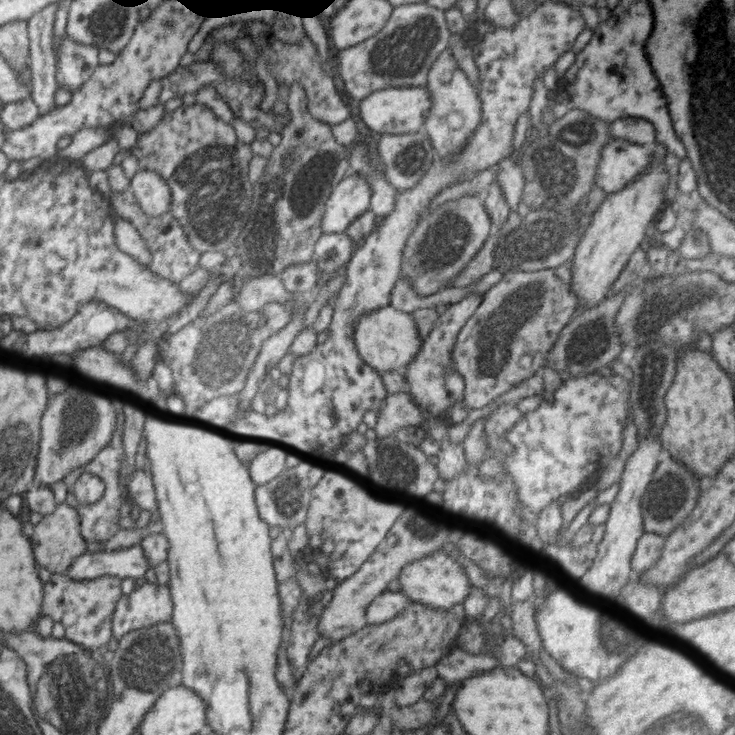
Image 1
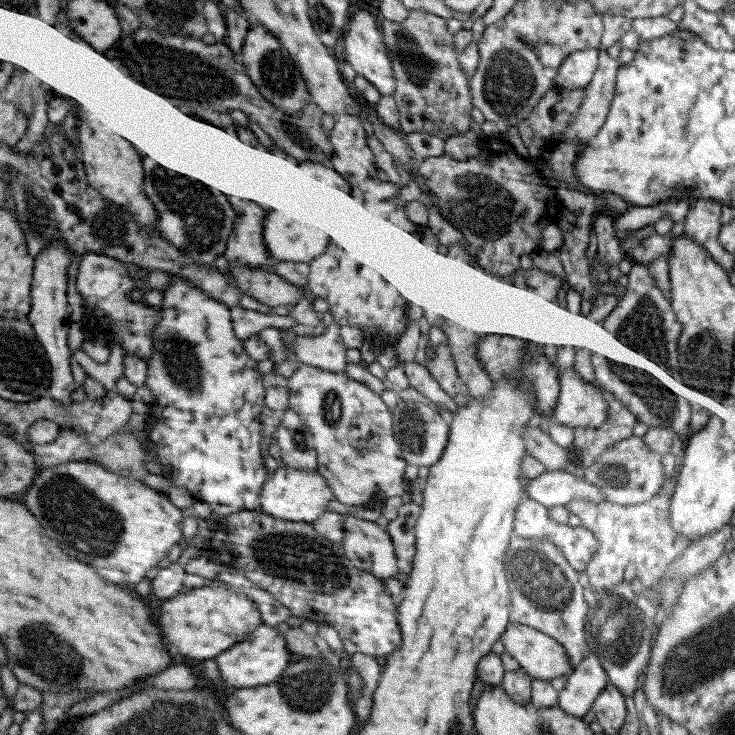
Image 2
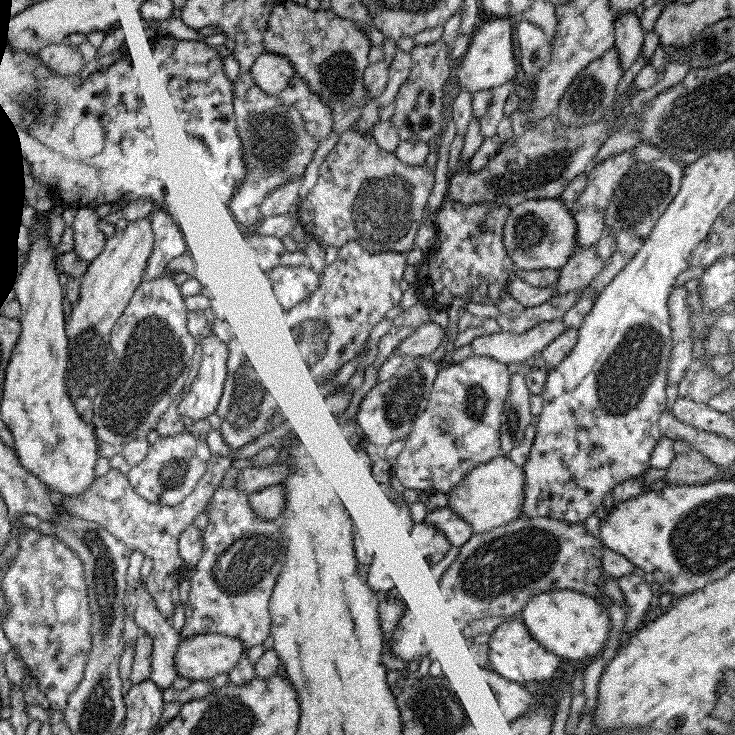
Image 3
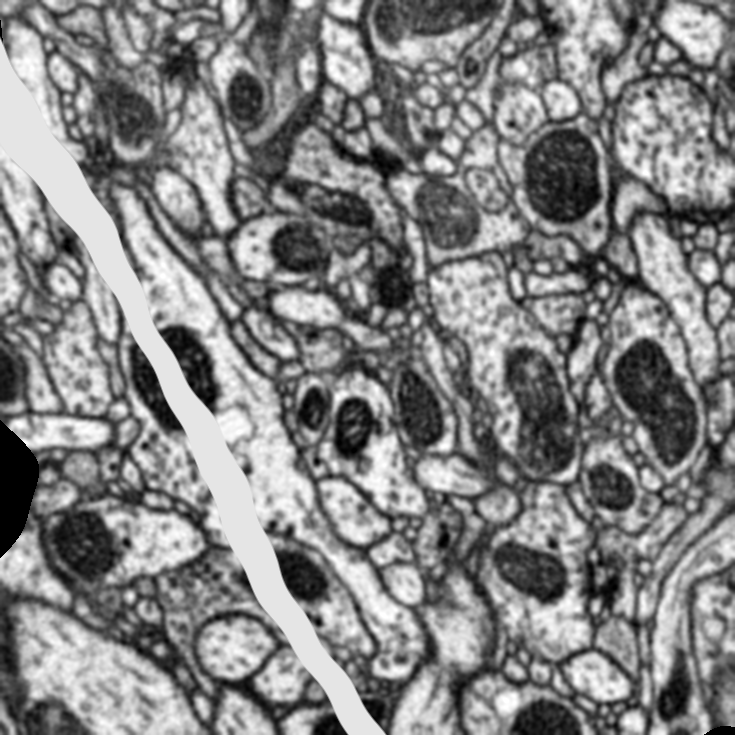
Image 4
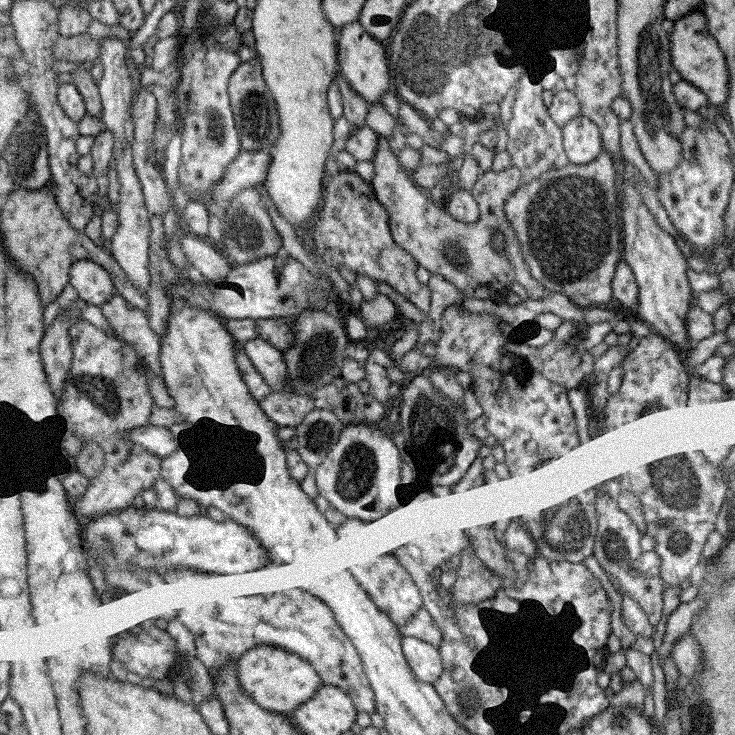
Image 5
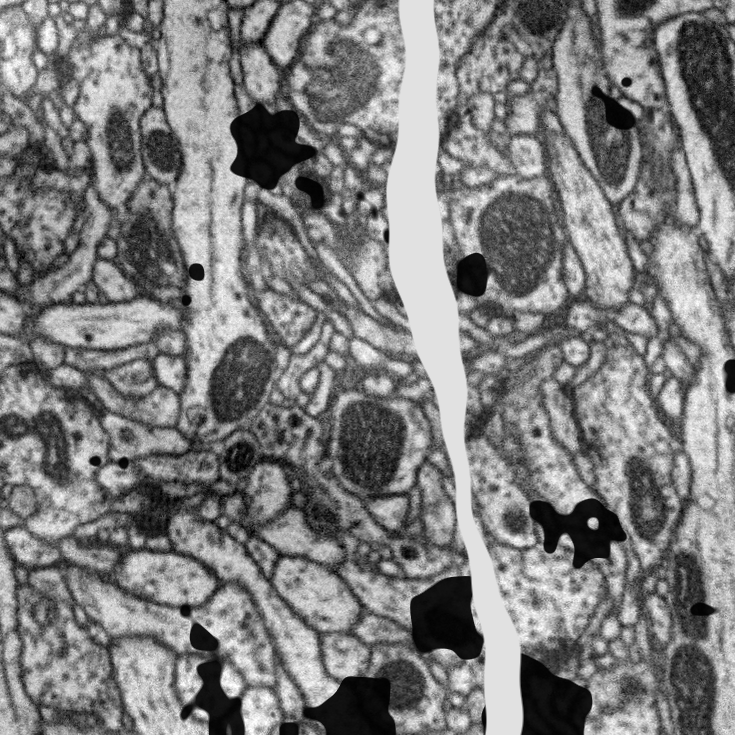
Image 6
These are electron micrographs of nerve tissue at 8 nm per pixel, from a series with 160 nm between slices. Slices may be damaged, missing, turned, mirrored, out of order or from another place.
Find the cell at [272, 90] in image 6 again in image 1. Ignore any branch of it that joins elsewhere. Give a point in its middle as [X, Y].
[352, 196]

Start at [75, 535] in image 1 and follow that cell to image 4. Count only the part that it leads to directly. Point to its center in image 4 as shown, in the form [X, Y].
[609, 479]

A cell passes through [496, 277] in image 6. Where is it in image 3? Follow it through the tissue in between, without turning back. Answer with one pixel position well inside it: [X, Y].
[277, 148]

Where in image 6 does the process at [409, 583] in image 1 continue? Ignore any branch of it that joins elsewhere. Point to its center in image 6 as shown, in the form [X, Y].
[310, 589]

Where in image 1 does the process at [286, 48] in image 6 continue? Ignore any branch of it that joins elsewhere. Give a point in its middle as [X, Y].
[400, 111]

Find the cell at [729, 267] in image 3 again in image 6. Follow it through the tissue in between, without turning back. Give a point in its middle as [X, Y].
[4, 313]

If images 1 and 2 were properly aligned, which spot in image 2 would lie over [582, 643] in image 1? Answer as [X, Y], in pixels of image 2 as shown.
[121, 554]

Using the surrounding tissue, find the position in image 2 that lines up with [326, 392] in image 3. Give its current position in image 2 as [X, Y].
[489, 415]

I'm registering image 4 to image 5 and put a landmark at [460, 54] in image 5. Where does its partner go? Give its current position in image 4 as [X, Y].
[431, 14]

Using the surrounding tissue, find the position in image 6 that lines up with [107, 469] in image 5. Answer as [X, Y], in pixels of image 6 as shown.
[46, 514]

